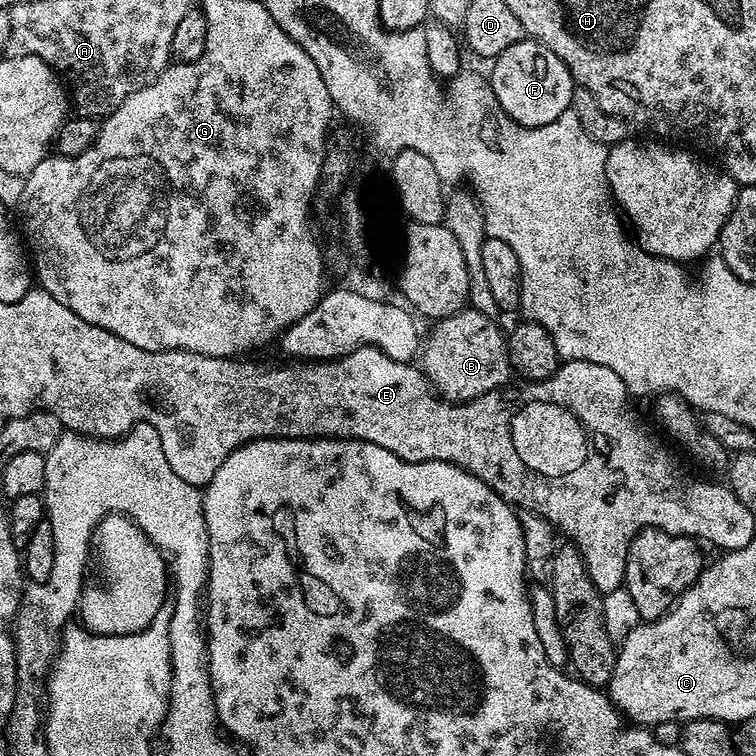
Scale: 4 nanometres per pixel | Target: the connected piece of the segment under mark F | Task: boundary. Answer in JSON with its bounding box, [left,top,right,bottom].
[490,38,574,128]

